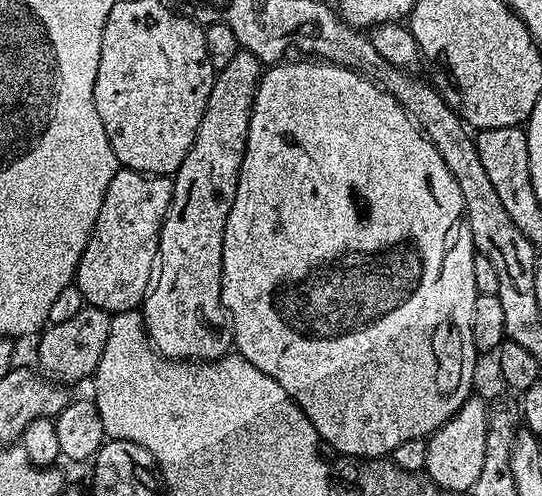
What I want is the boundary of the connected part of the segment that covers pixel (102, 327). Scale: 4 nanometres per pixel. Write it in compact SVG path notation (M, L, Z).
M86 305L77 315L70 317L70 321L45 326L39 336L40 344L36 347L39 370L49 379L65 385L73 385L79 379L91 380L95 376L98 361L102 361L102 349L106 349L111 320L109 312Z

